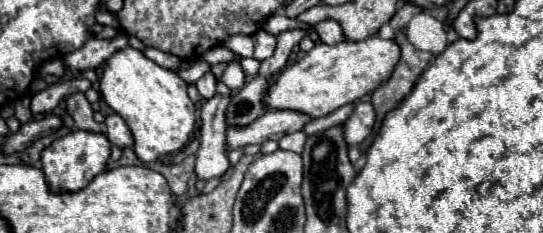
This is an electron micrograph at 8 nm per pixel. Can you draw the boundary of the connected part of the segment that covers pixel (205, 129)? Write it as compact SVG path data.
M218 81L216 95L202 103L200 117L200 147L196 151L194 173L200 181L208 181L216 175L224 175L230 167L226 157L226 121L224 111L230 101L230 89Z

